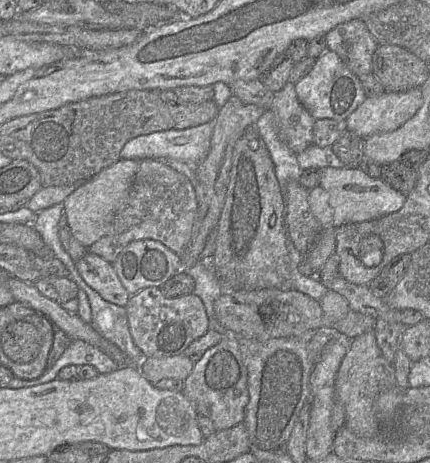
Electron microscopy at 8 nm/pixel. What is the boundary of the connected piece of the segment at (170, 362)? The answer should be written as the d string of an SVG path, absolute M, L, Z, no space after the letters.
M183 353L171 357L144 357L138 367L152 384L162 379L177 379L184 382L192 372L194 363Z

